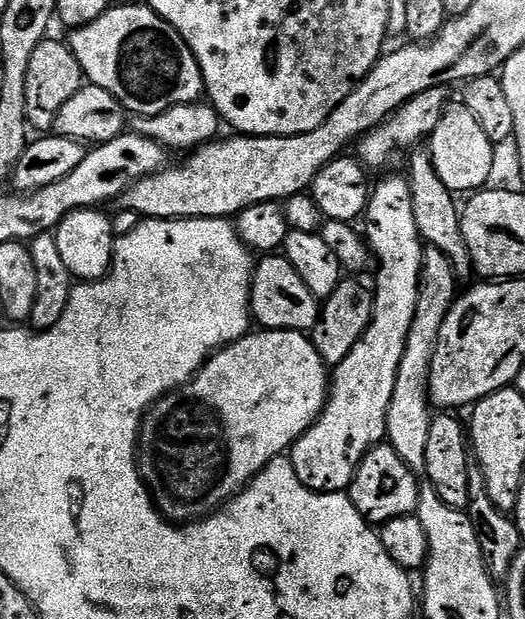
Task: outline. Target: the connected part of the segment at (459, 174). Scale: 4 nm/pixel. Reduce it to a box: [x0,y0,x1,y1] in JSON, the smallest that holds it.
[430,104,496,192]

